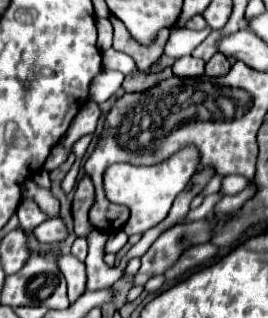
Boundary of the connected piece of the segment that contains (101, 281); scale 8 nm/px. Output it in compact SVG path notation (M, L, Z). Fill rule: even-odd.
M92 230L88 236L88 258L86 258L86 274L88 274L88 290L100 290L110 288L120 276L120 268L110 268L104 262L104 244L108 240L108 234L104 230Z

